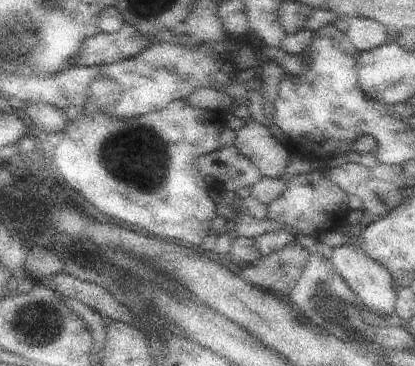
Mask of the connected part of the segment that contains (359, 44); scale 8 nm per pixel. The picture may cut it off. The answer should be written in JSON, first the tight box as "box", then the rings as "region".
{"box":[344,16,394,52],"region":[[[348,16],[344,19],[349,24],[347,35],[360,52],[387,45],[394,40],[386,32],[384,24],[376,20],[362,18],[362,16]]]}

